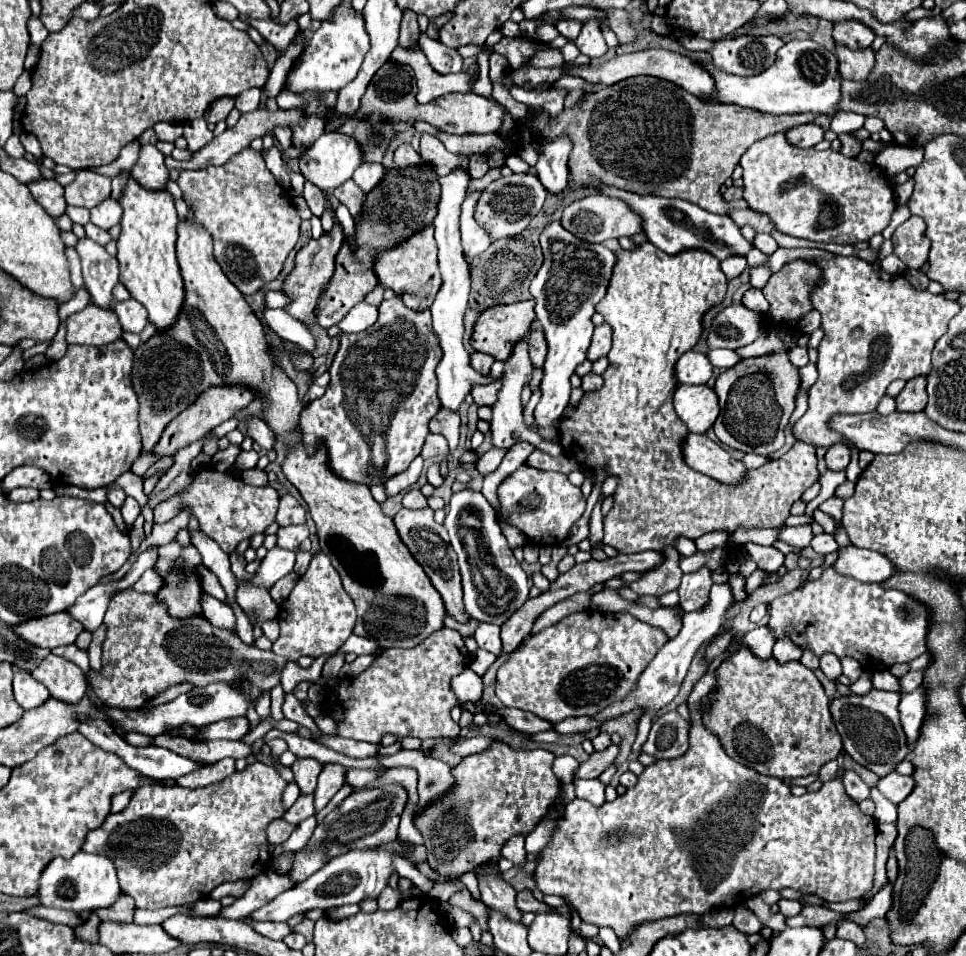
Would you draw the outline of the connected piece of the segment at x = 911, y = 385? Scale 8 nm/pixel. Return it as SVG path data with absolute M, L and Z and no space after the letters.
M919 375L907 381L903 391L895 397L897 399L897 411L923 411L927 397L925 397L925 383L927 375Z

